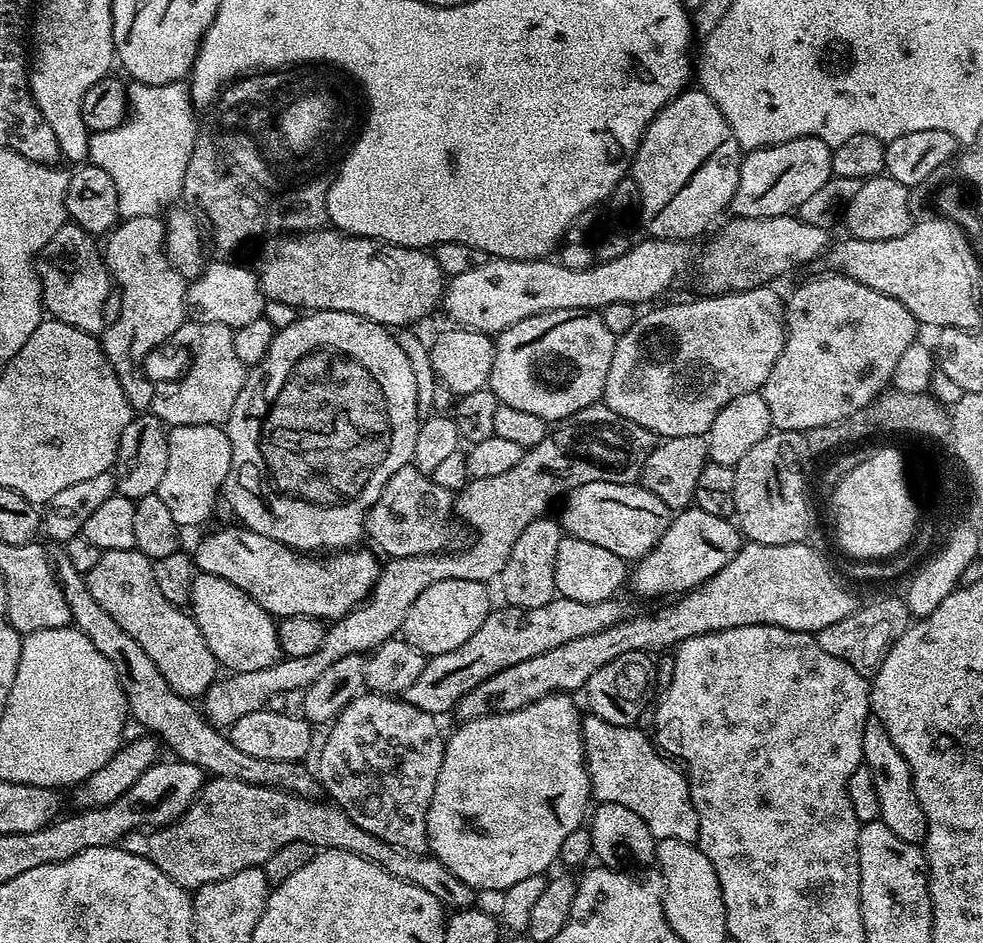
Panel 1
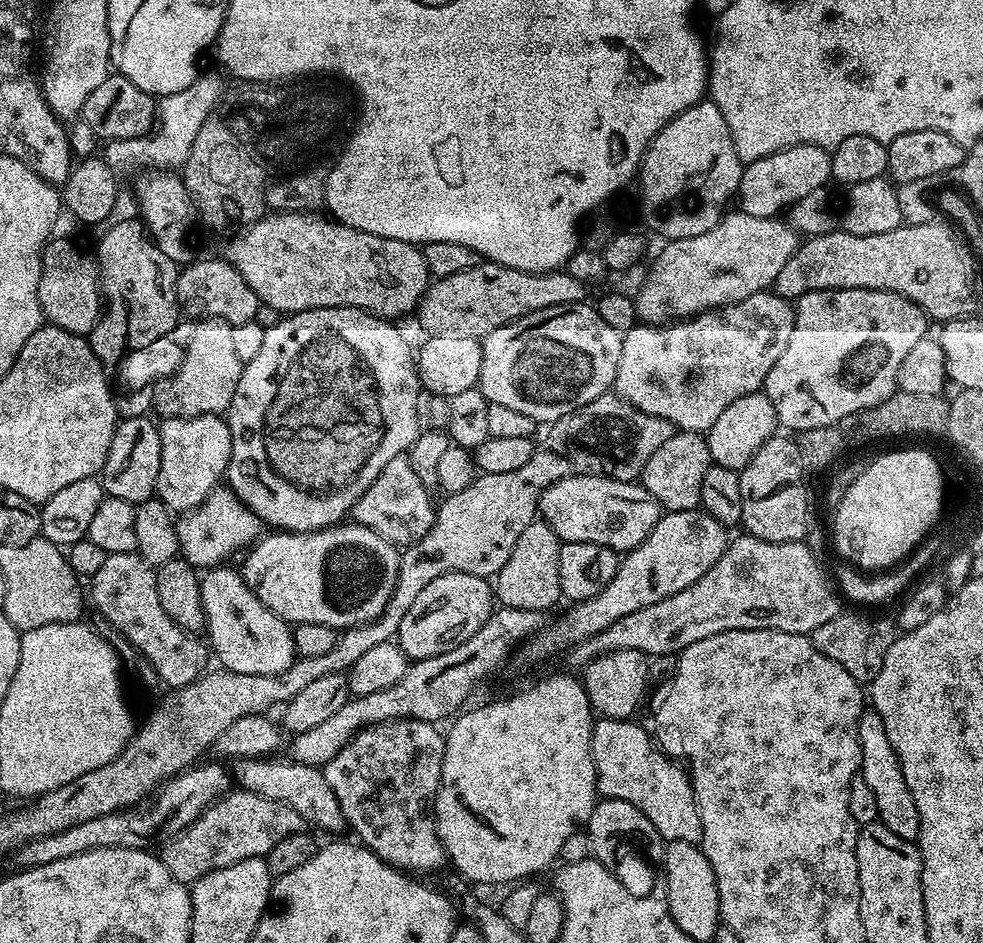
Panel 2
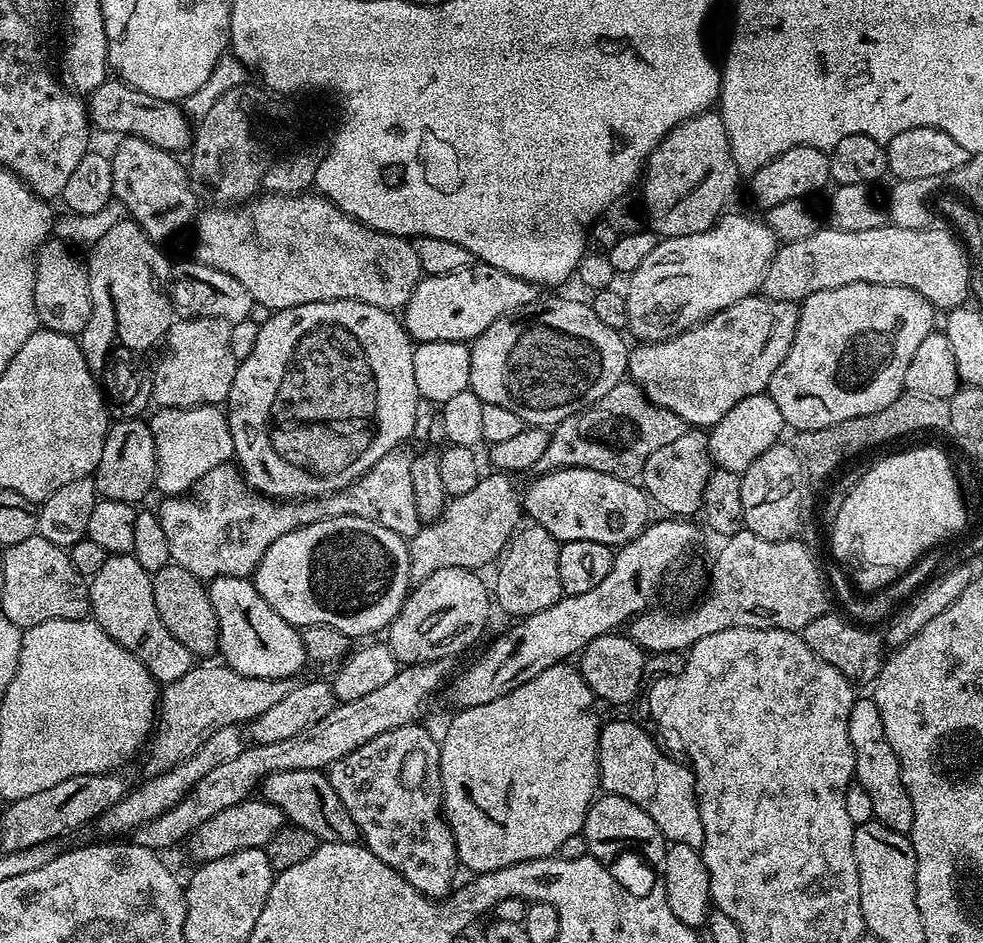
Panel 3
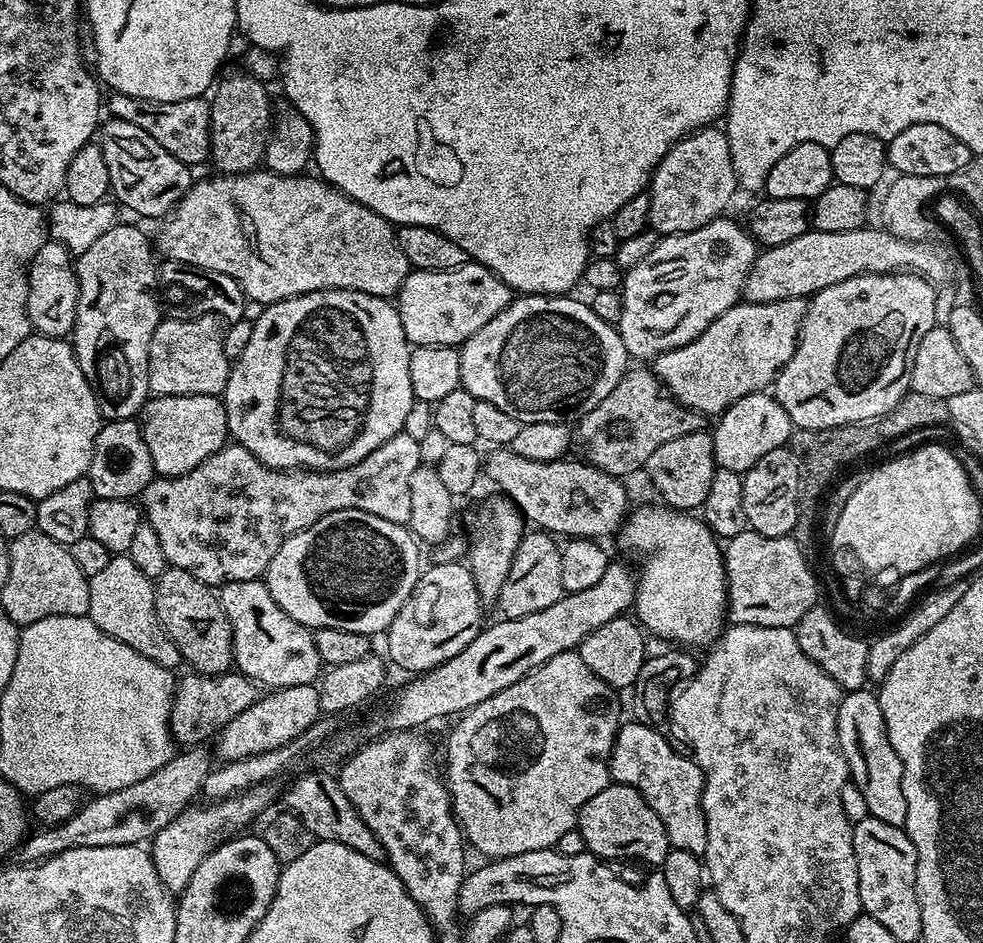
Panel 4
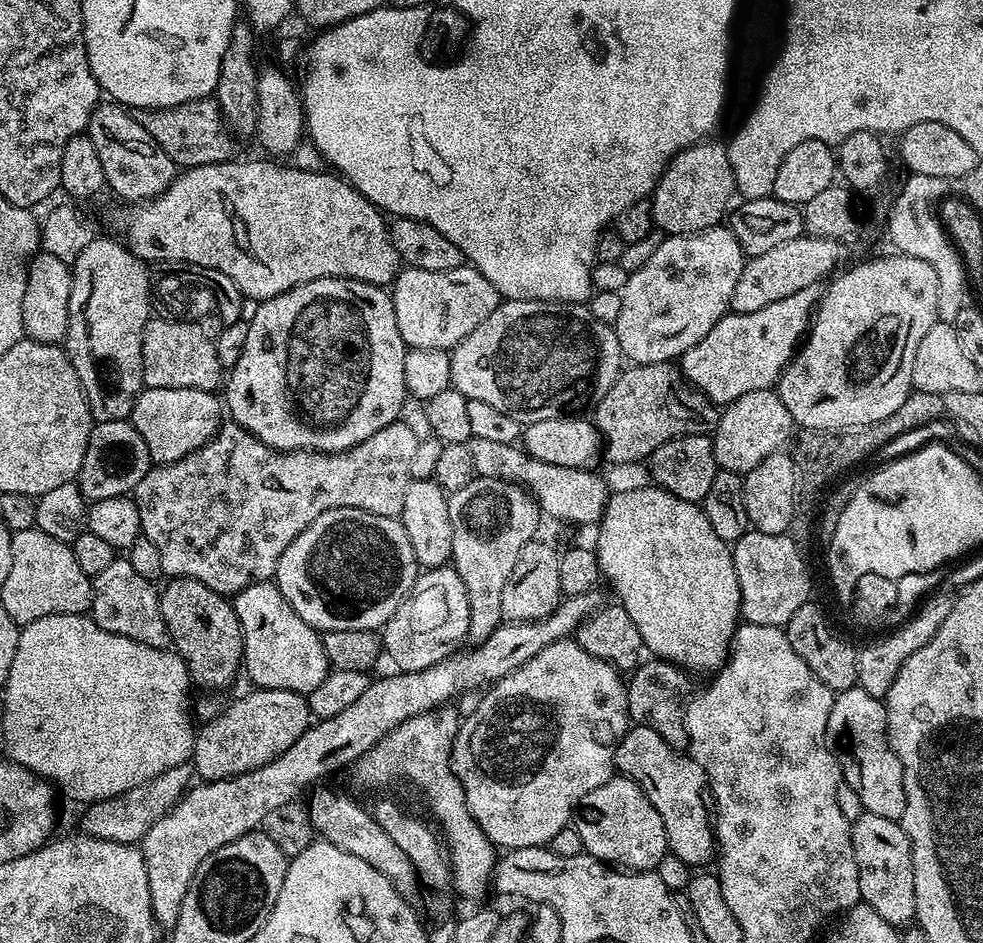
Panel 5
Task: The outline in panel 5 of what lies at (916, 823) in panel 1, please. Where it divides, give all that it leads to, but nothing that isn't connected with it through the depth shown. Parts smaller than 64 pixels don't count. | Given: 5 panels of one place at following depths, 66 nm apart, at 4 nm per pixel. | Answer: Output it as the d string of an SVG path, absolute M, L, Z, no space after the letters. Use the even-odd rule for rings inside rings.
M859 686L835 693L828 734L838 753L843 783L854 786L865 812L878 814L878 818L903 821L906 810L904 771L902 762L898 762L898 754L888 747L888 723L883 699L866 694L866 690Z

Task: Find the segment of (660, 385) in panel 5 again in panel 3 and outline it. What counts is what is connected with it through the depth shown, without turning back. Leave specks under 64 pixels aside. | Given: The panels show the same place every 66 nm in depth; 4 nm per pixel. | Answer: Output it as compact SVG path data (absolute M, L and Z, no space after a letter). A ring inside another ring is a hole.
M621 382L610 394L598 398L596 404L551 429L539 467L544 470L589 468L614 478L635 481L643 473L646 458L661 446L675 442L685 430L685 422L678 414L651 404L638 385Z

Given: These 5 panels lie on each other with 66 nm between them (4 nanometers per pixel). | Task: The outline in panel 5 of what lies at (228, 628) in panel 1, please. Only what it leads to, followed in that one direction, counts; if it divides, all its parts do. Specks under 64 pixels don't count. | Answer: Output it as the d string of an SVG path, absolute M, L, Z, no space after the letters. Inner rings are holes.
M272 580L248 584L235 593L236 617L242 626L244 639L243 671L256 688L290 690L307 694L313 692L327 678L330 665L321 633L311 628L286 602L286 598Z

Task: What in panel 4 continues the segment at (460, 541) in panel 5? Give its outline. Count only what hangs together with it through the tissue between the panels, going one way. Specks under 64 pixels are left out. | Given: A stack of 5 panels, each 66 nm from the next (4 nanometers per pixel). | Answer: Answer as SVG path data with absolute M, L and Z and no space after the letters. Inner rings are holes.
M503 494L495 495L486 497L477 508L470 509L464 516L466 563L472 571L474 586L478 586L480 603L484 606L495 605L499 601L502 582L506 582L510 562L514 562L514 550L518 550L518 542L526 531L526 521L516 503Z

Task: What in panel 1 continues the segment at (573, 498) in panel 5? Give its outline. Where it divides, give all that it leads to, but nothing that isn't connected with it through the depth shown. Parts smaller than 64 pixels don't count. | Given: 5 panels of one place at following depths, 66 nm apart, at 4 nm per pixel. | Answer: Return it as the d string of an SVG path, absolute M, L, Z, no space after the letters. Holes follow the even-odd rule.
M586 482L563 497L564 509L558 515L558 523L567 535L582 538L582 542L594 542L594 546L602 546L618 554L625 562L641 560L650 549L662 538L662 534L670 523L670 509L662 502L662 498L654 498L650 490L640 487L639 483L615 484L614 482Z

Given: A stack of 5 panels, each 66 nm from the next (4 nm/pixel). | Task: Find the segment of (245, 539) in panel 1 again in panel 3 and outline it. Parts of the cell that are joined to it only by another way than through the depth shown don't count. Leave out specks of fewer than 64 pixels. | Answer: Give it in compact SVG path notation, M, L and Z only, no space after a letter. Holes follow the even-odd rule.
M328 516L290 530L290 534L282 534L282 538L266 550L262 562L258 562L254 583L258 594L262 594L286 622L301 630L321 624L334 626L334 630L342 630L342 634L350 638L368 636L371 632L383 633L399 614L413 583L408 545L405 537L386 530L386 526L378 526L378 522L370 522L370 518Z

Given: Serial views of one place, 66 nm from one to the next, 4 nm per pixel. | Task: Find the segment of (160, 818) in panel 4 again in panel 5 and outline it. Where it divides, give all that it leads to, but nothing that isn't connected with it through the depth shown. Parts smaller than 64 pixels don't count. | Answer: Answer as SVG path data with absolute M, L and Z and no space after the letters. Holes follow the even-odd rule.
M191 763L179 764L166 770L149 784L138 786L134 790L126 790L114 798L95 800L87 805L84 811L83 835L93 836L106 842L122 842L123 844L139 845L144 835L184 797L194 780L194 769Z

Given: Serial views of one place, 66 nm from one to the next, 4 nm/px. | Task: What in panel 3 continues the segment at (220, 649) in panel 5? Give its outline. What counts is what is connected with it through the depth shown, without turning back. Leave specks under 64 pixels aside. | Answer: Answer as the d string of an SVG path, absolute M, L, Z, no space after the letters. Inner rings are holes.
M168 563L162 570L152 573L154 586L154 606L158 606L158 618L182 642L193 657L208 656L215 653L220 646L220 631L218 630L218 614L214 614L214 606L210 602L205 581L199 580L190 570L182 570L182 566Z

